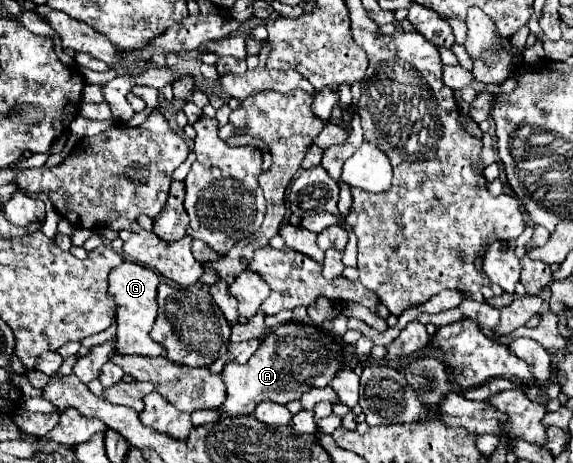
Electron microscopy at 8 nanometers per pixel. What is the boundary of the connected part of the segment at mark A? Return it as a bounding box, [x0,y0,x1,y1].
[220,322,344,414]

